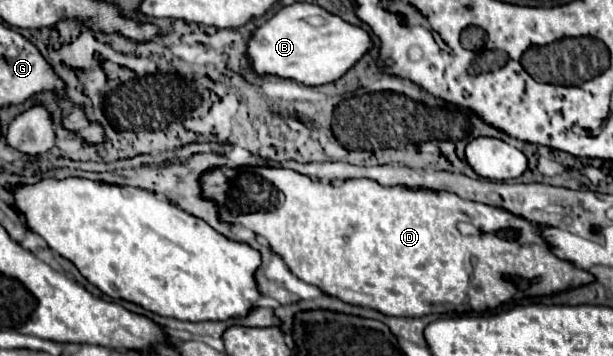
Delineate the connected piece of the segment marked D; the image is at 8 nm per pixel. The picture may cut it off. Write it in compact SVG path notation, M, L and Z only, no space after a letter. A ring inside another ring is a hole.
M243 167L227 171L229 175L217 169L201 181L203 195L219 203L220 220L241 223L257 235L263 235L271 249L285 259L293 275L351 305L371 307L395 317L423 317L429 313L457 317L461 313L485 313L513 301L551 297L595 281L589 271L551 253L549 243L541 235L541 225L529 223L499 207L465 201L447 191L407 189L399 185L383 187L371 179L347 179L343 185L323 185L283 167ZM459 223L473 223L487 235L465 237L457 229Z

